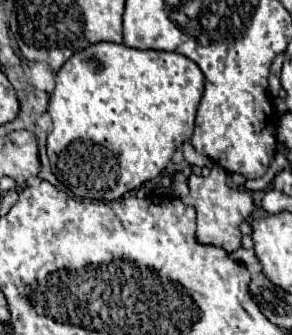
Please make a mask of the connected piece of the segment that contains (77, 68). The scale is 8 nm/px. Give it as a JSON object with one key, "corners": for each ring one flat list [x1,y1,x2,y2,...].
{"corners":[[96,43,86,47,84,51,74,53,56,73,56,89,50,95,50,107,48,113,52,117,52,131,48,133,48,159,52,165,52,171,56,175,56,179,66,185,76,197,84,197,84,199,102,199,102,201,114,201,120,199,124,193,138,189,142,183,156,179,166,165,170,163,172,155,176,149,182,147,182,143,186,143,192,137,194,131,194,117,196,117,196,109,198,103,202,99,204,93,204,75,200,71,200,67,190,61,188,57,180,55,180,53,168,53,168,51,142,51,142,49,132,49,126,45,118,45,118,43]]}

